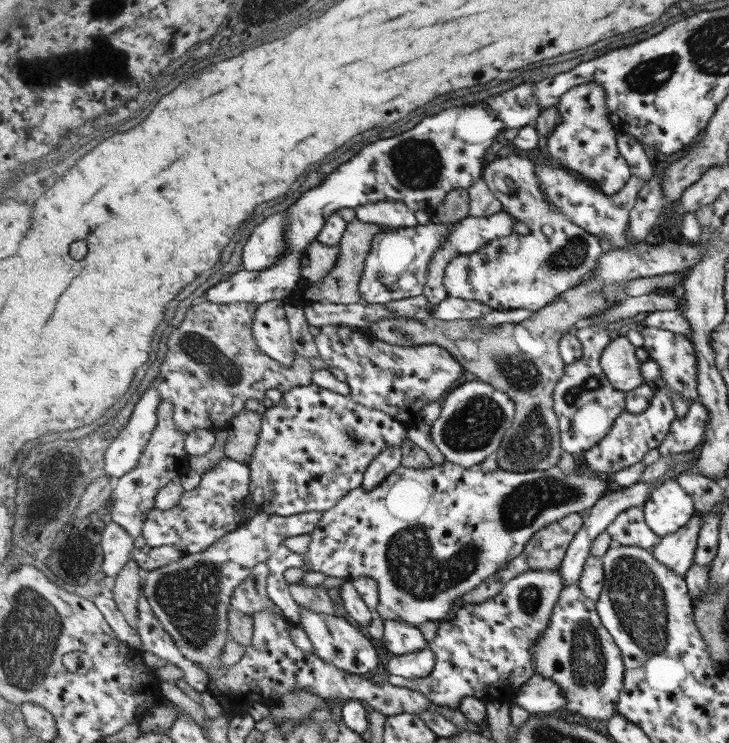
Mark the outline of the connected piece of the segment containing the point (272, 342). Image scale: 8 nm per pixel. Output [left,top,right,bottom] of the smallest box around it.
[254,299,296,368]

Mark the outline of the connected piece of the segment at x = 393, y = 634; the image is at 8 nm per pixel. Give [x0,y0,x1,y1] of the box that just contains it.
[381,620,429,656]

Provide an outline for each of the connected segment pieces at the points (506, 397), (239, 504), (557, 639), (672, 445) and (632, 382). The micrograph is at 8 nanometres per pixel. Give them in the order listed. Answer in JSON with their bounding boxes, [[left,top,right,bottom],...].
[[430,377,516,469],[143,456,252,555],[532,583,626,720],[658,401,708,457],[602,336,643,393]]

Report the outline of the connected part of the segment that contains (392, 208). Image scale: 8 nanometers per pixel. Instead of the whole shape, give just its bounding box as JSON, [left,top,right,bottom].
[356,201,419,228]

